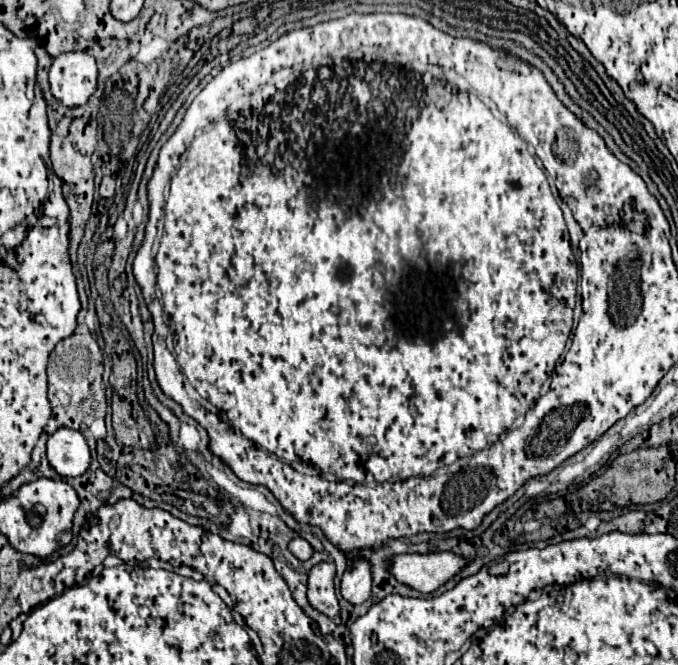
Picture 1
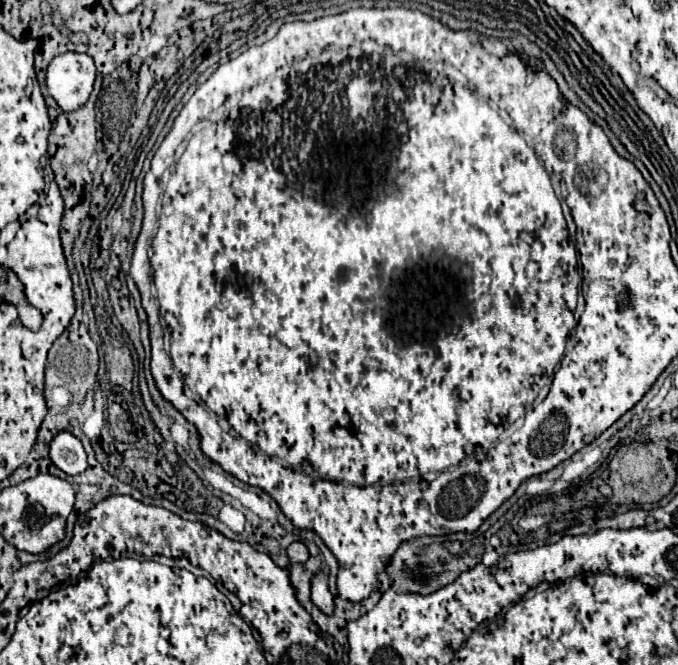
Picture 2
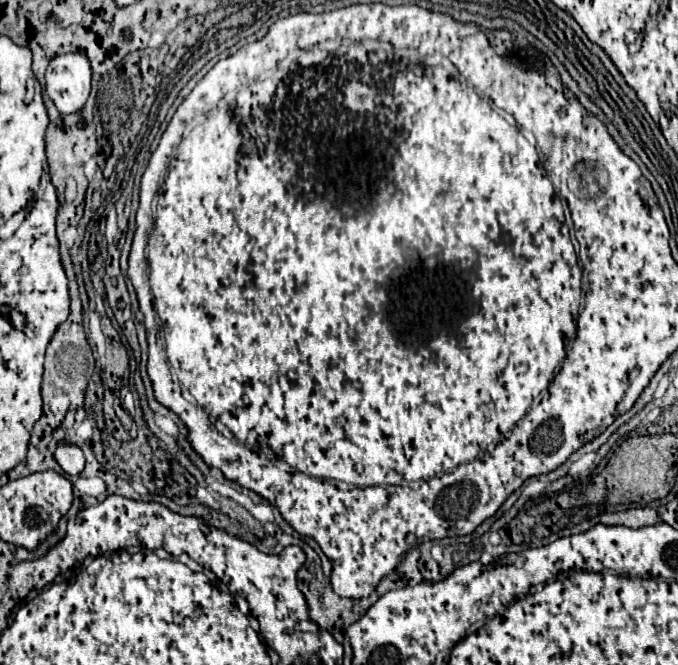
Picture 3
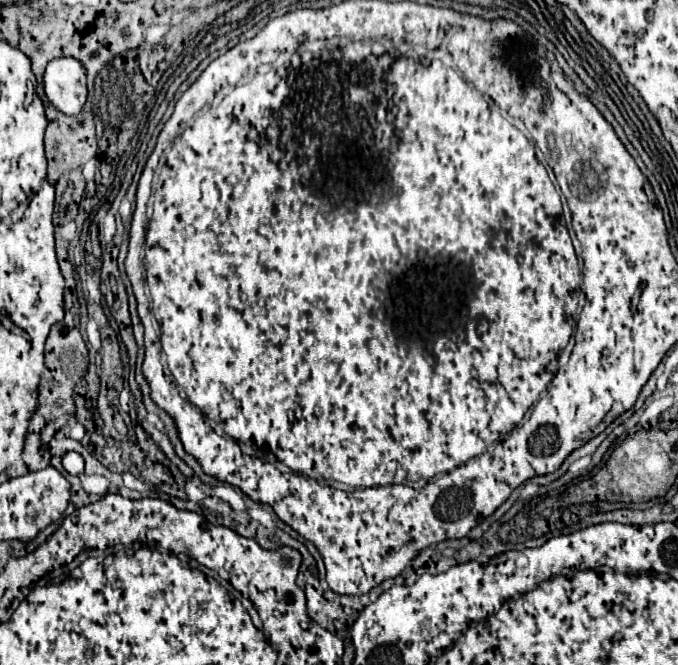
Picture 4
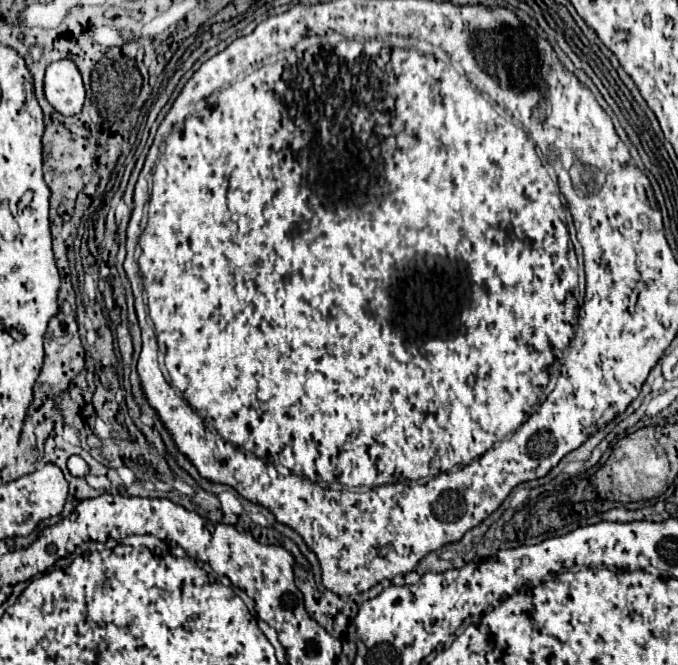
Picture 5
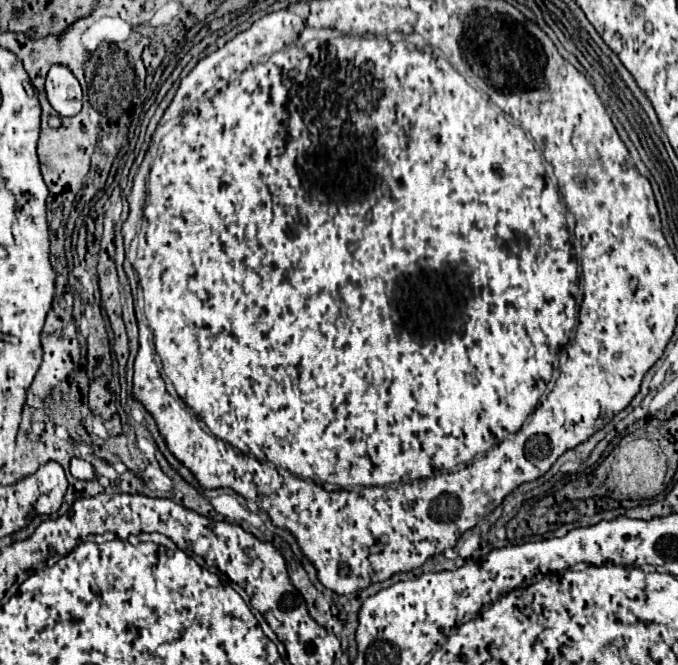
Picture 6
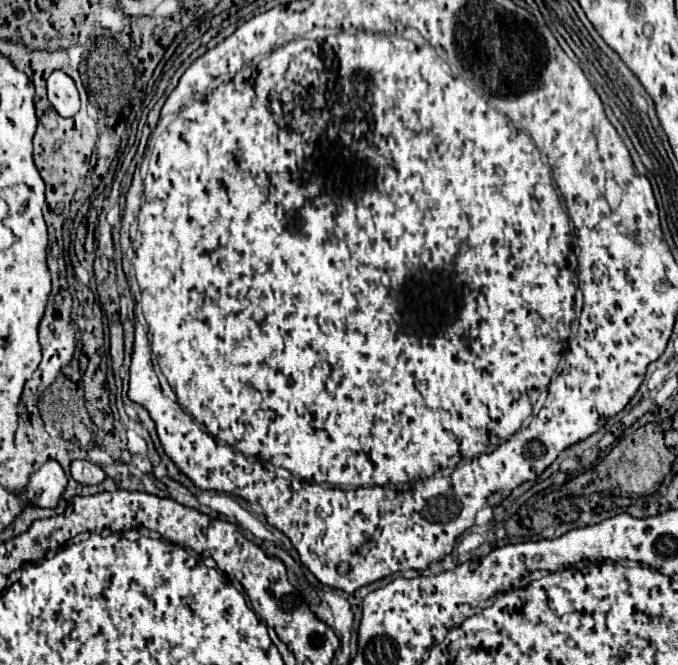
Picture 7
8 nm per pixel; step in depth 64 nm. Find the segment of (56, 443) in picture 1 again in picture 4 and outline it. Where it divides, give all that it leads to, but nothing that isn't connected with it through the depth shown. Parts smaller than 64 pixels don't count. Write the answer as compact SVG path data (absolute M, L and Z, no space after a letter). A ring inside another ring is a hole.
M66 452L62 456L62 466L68 474L72 476L78 476L84 472L84 458L78 454L78 452Z

